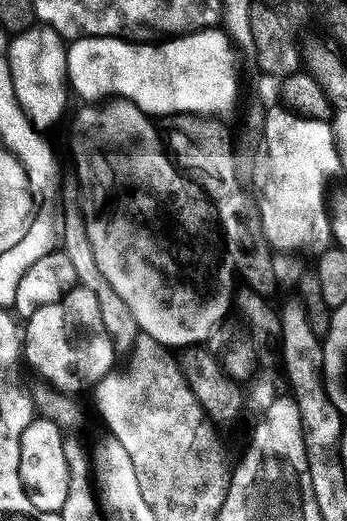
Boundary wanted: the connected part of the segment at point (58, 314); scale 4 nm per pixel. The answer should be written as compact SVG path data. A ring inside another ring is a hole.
M76 285L75 289L69 291L64 298L57 300L57 304L45 304L45 308L37 308L37 312L33 312L33 316L26 319L25 329L21 334L21 352L37 369L52 378L56 382L52 383L63 392L83 390L87 382L88 386L98 382L104 375L111 373L117 357L115 342L111 339L111 333L105 328L97 296L89 288L80 285Z

